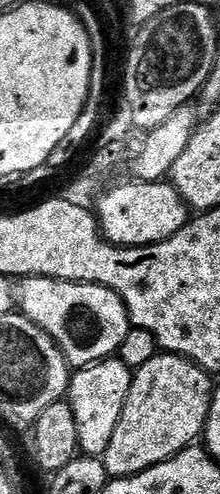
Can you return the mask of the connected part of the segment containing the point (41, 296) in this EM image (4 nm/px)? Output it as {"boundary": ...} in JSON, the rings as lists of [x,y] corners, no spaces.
{"boundary":[[[24,277],[17,285],[17,305],[57,343],[72,370],[114,358],[132,329],[127,304],[109,287],[52,277]]]}

